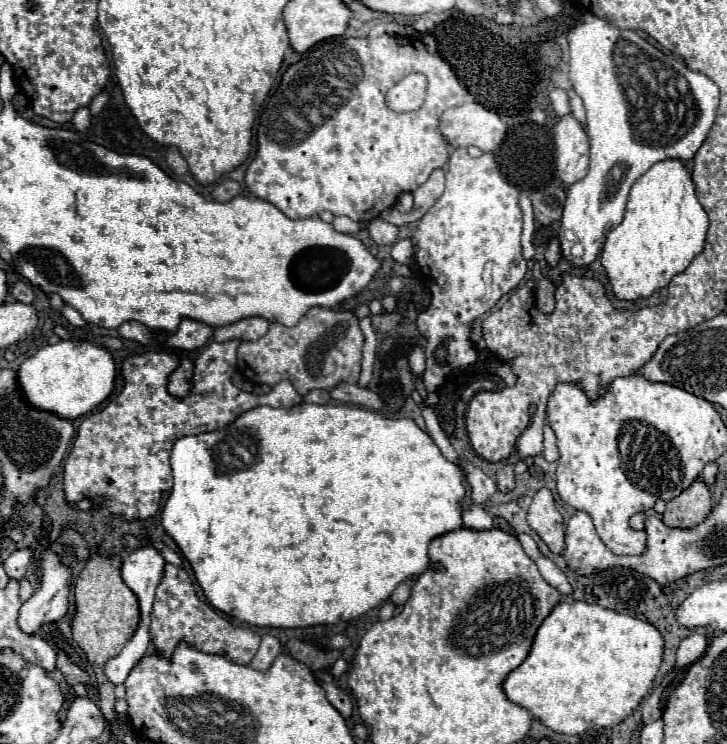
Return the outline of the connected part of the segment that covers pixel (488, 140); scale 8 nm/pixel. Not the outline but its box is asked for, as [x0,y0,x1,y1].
[440,102,506,152]

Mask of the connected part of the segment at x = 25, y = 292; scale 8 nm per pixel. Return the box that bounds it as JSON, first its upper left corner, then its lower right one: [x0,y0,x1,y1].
[12,280,34,304]

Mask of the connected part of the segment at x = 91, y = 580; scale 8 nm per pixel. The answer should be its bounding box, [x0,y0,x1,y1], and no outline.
[72,556,140,724]

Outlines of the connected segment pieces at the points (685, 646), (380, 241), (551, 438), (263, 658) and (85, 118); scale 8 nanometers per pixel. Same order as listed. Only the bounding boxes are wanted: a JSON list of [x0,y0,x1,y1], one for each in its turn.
[[676,634,708,668],[368,218,398,246],[544,422,558,460],[250,634,282,670],[72,108,92,132]]

